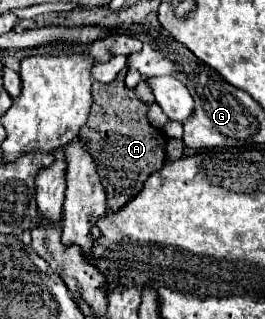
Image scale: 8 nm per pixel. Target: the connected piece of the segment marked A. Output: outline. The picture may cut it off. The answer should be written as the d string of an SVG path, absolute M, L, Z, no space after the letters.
M121 71L111 83L93 83L91 113L79 133L79 139L87 141L89 153L97 163L97 173L107 191L111 213L117 213L127 205L143 189L145 179L163 167L167 145L167 135L149 125L147 105L135 97L133 89L125 87L125 73L127 71Z

